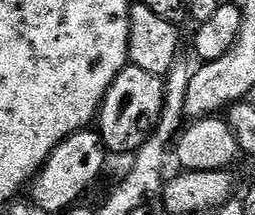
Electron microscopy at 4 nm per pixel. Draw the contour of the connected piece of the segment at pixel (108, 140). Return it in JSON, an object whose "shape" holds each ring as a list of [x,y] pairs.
{"shape":[[[132,65],[124,67],[107,89],[105,100],[99,108],[99,134],[106,152],[136,152],[151,134],[153,126],[161,116],[164,96],[165,84],[162,76],[152,75],[147,73],[147,69],[139,69]]]}

